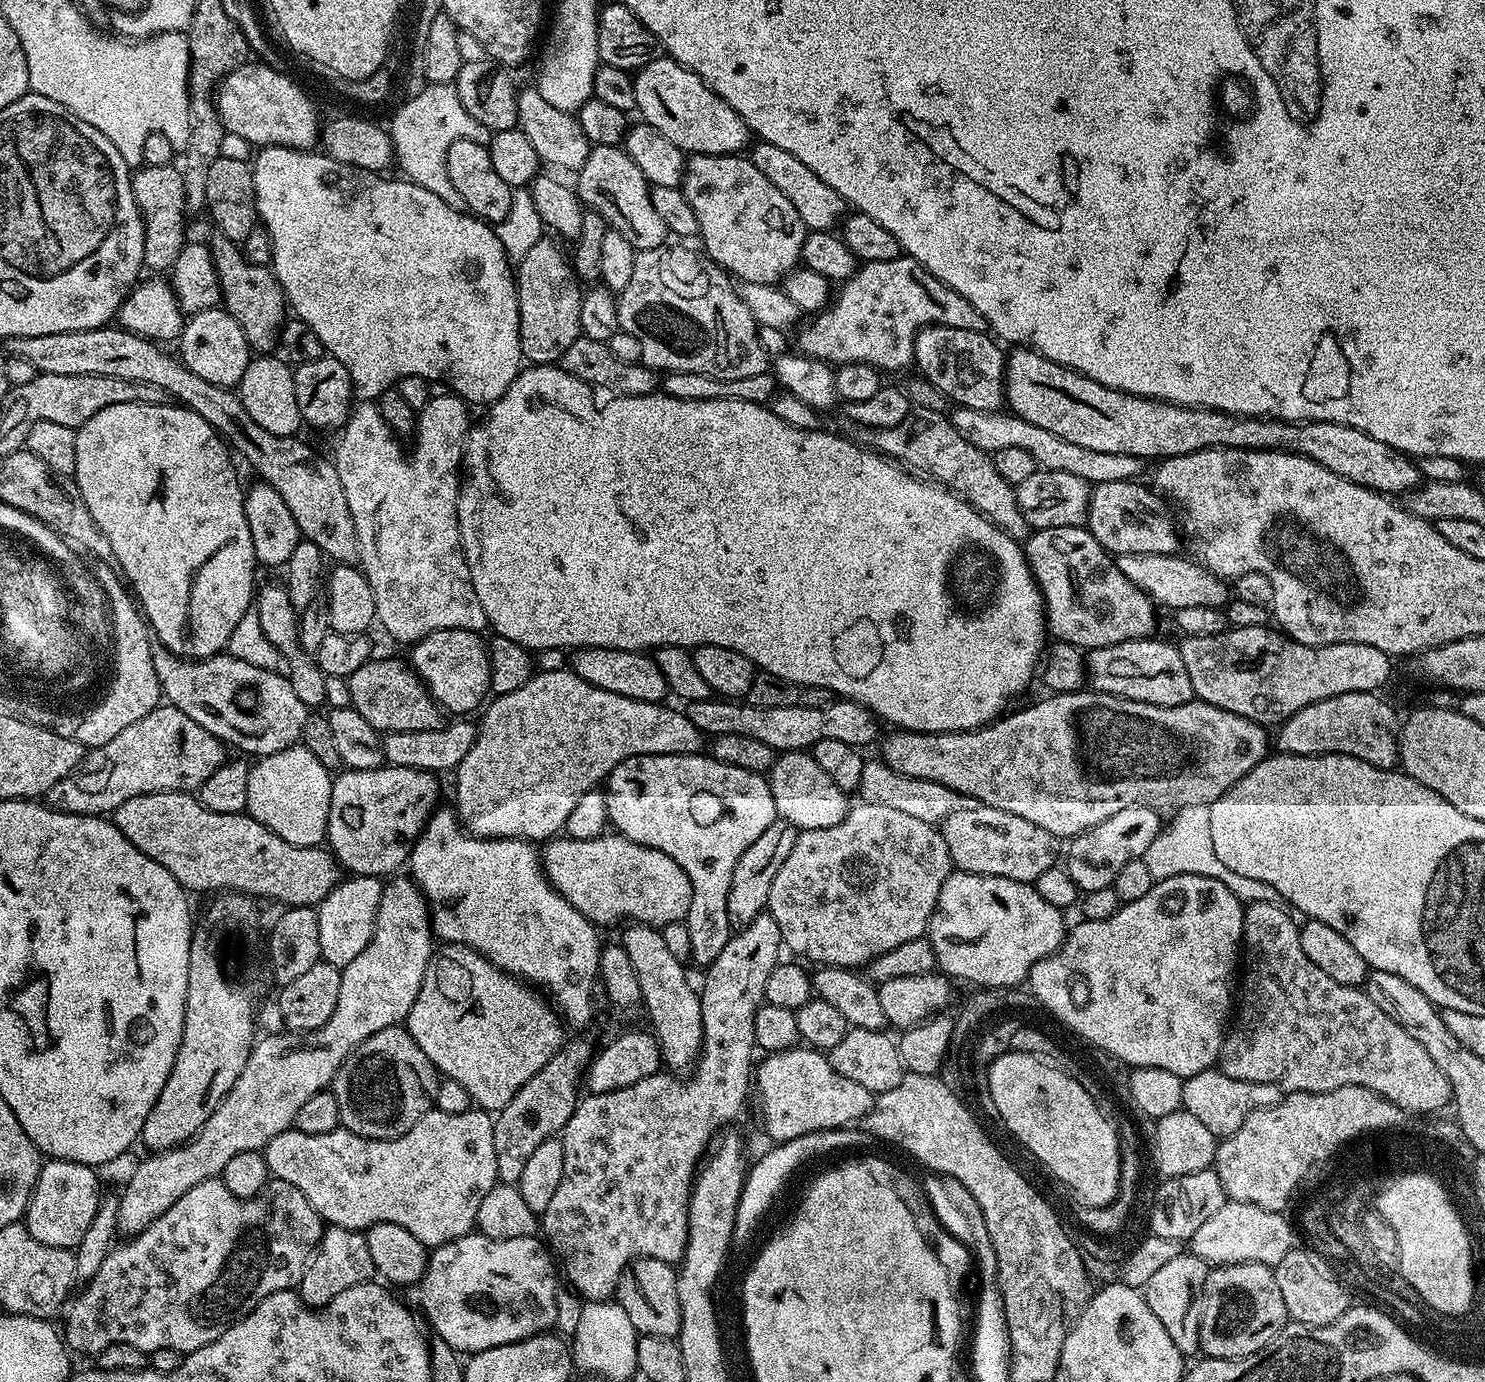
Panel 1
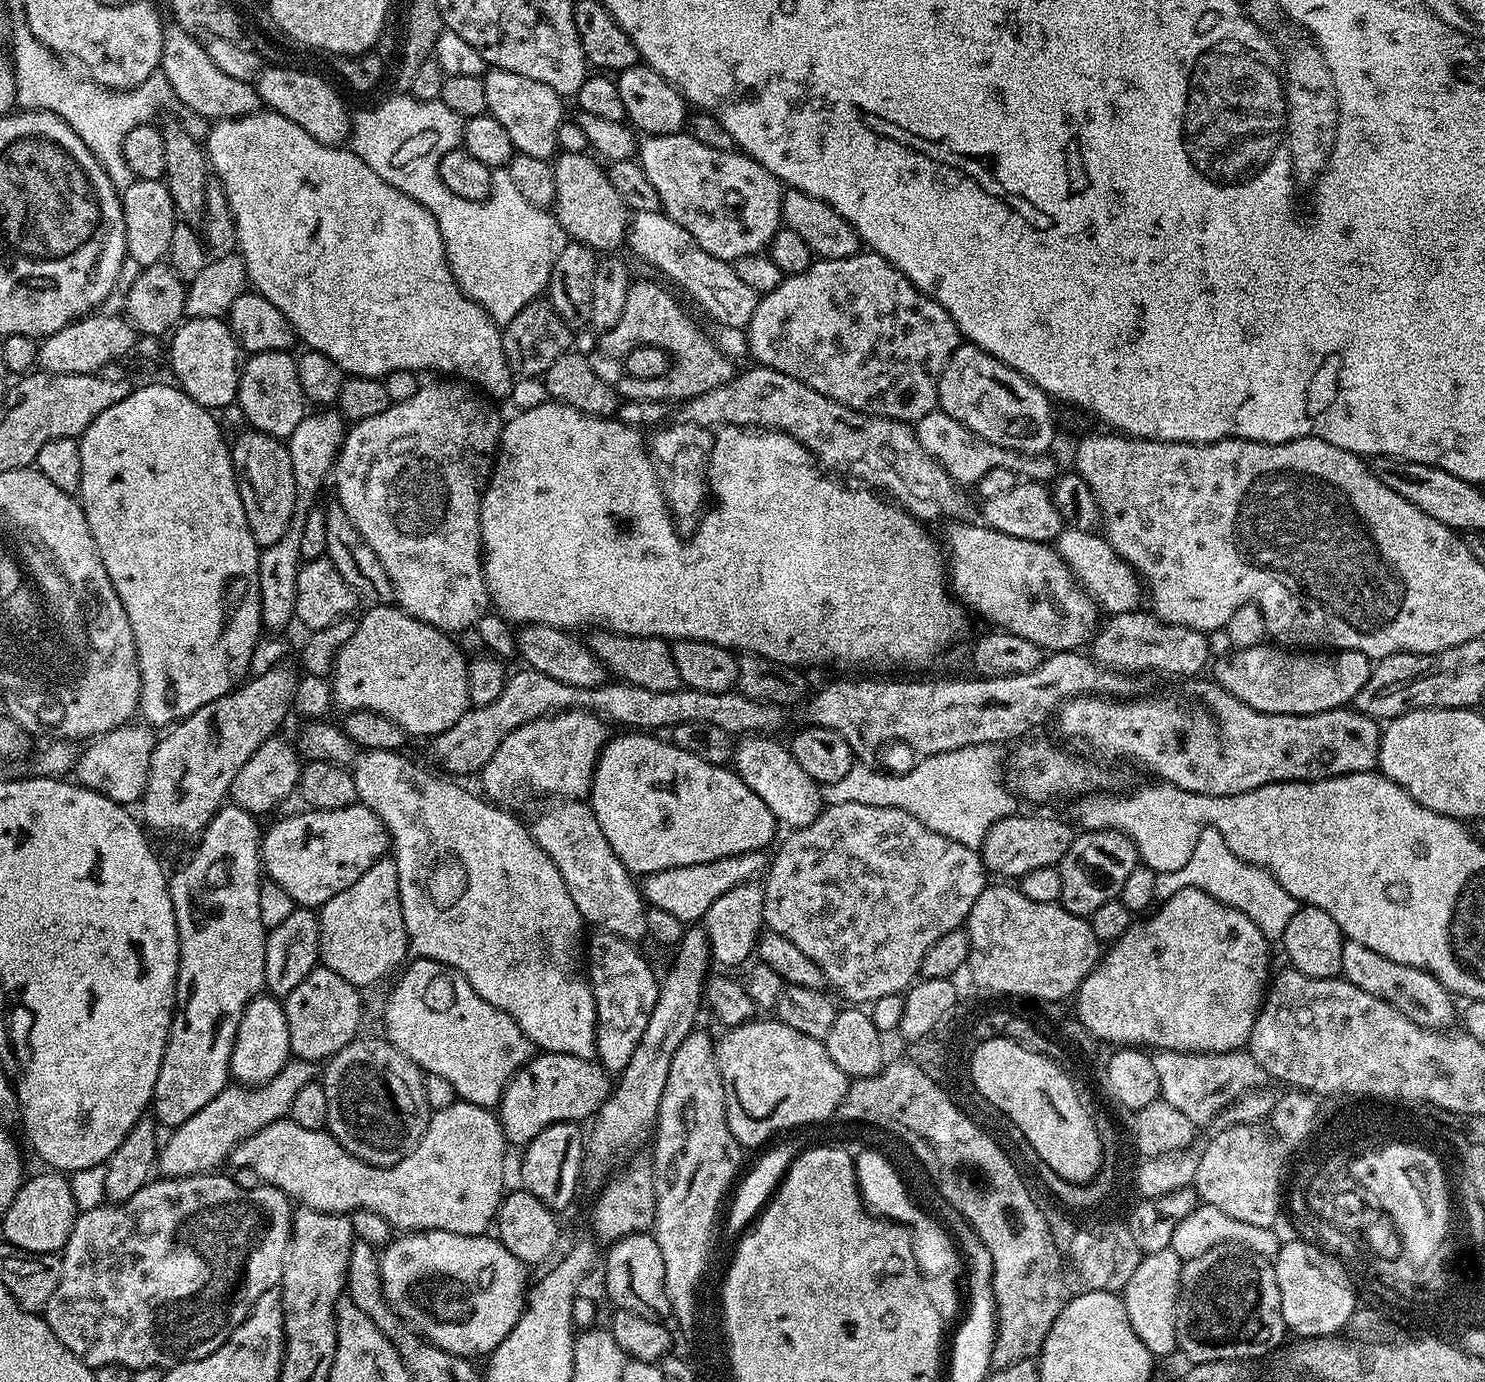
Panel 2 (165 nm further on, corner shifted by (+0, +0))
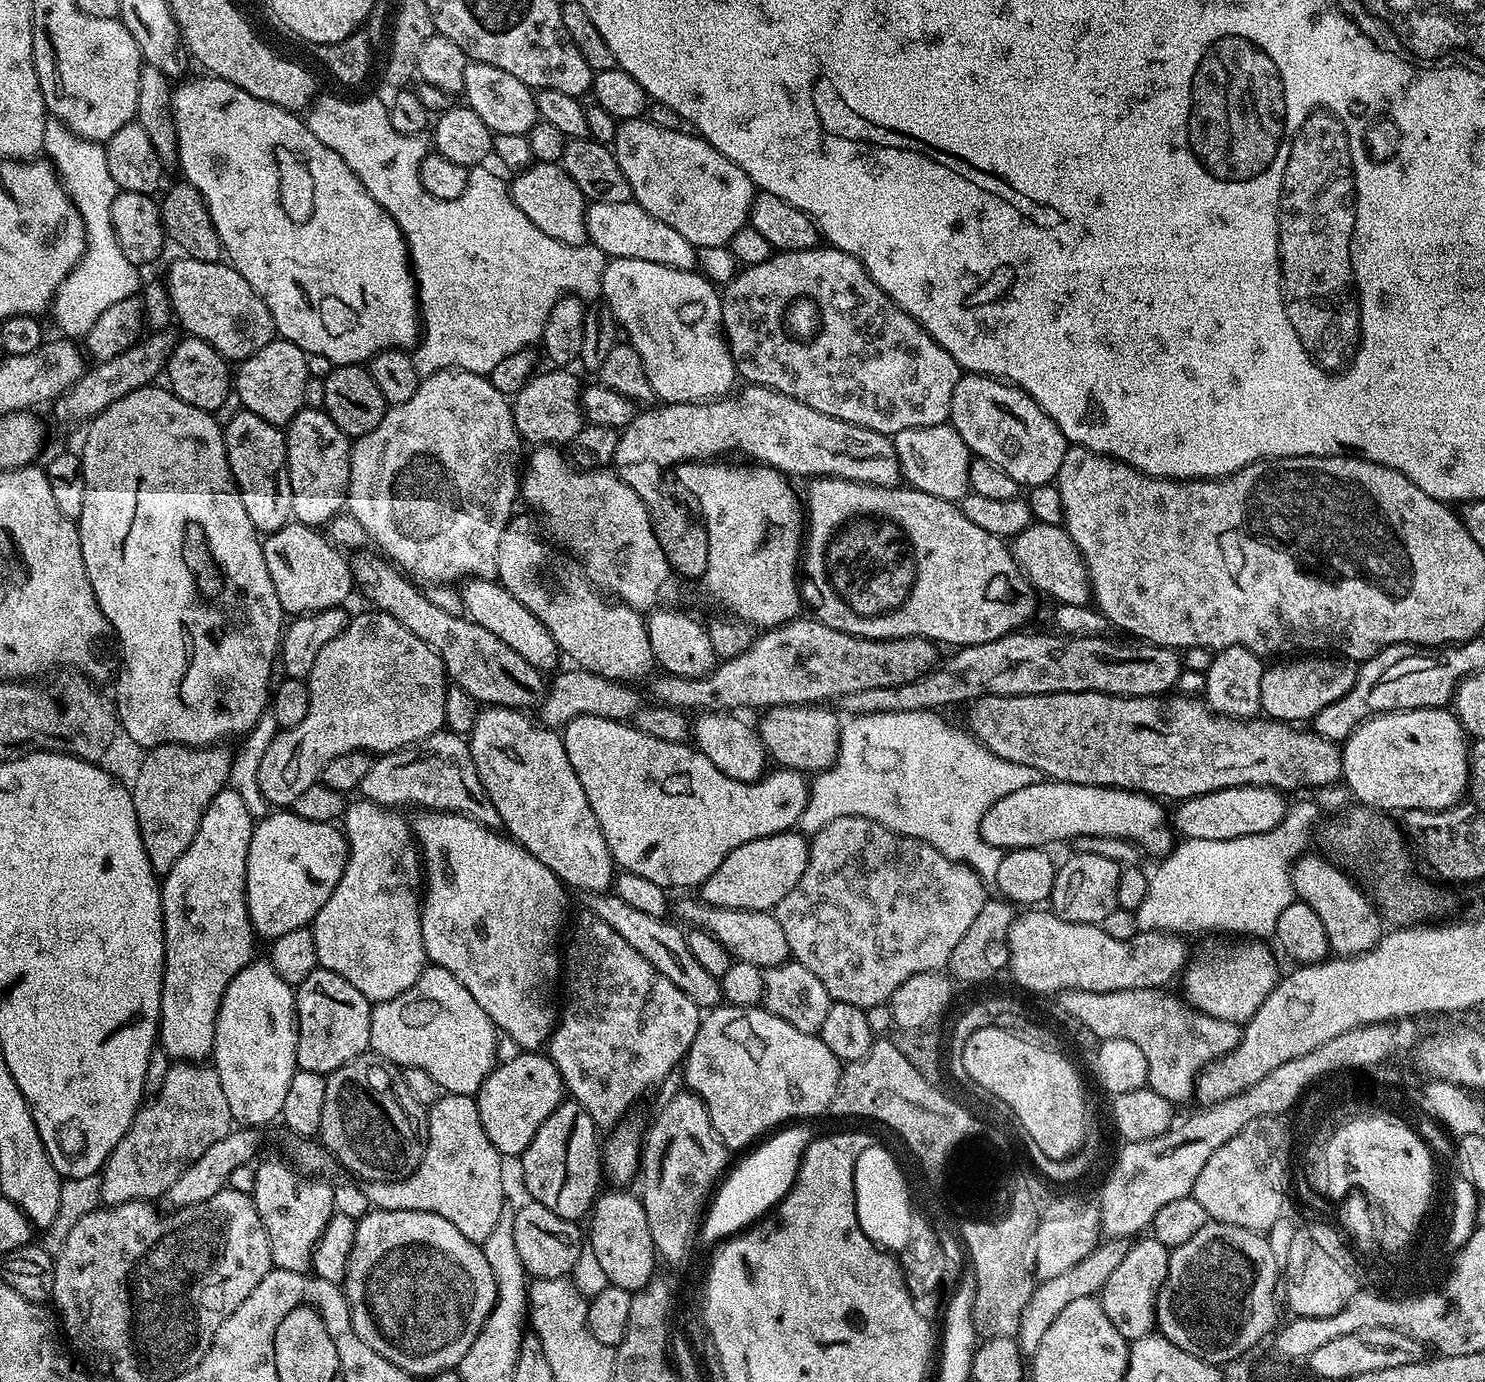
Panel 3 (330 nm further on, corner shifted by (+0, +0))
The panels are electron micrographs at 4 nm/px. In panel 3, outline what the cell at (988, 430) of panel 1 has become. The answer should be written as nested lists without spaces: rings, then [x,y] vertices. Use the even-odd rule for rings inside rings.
[[[951,423],[902,430],[892,437],[892,445],[898,454],[901,477],[911,487],[926,494],[934,494],[934,498],[953,502],[959,502],[968,495],[970,466],[974,457],[968,451],[966,442],[962,442],[962,434],[958,434]]]

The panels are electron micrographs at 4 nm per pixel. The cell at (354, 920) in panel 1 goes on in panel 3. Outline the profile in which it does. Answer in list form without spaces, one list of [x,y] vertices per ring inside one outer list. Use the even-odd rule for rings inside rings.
[[[356,798],[345,807],[342,831],[348,840],[346,870],[338,886],[334,886],[334,894],[330,894],[326,906],[318,910],[310,925],[318,950],[317,965],[338,974],[338,978],[346,978],[370,1002],[398,998],[398,994],[414,986],[426,967],[420,921],[422,857],[411,823],[396,812],[399,811],[363,798]]]

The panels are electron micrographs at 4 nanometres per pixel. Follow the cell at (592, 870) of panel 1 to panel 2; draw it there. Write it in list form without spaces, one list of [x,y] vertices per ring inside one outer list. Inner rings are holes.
[[[763,851],[743,852],[737,856],[718,858],[714,862],[658,870],[643,877],[642,895],[651,907],[667,910],[669,914],[674,914],[674,918],[685,922],[700,922],[706,910],[710,910],[710,906],[714,906],[714,902],[718,902],[726,890],[734,890],[734,886],[755,881],[765,875],[770,860],[764,855]]]

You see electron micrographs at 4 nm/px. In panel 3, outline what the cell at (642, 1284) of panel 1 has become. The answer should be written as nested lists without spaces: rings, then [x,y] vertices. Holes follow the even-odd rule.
[[[612,1190],[616,1192],[608,1192],[597,1195],[591,1209],[590,1221],[592,1220],[592,1252],[596,1255],[596,1264],[604,1271],[604,1276],[609,1285],[613,1288],[625,1288],[627,1292],[639,1292],[641,1288],[648,1285],[649,1280],[653,1279],[656,1268],[656,1256],[658,1257],[658,1249],[652,1243],[652,1235],[650,1234],[650,1226],[646,1218],[646,1210],[644,1209],[644,1201],[639,1195],[631,1196],[630,1193],[624,1192],[628,1190]]]

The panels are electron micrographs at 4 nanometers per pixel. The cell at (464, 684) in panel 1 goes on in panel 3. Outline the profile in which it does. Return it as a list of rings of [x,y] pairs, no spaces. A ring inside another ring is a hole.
[[[367,611],[362,613],[361,616],[353,615],[348,621],[346,630],[342,634],[338,634],[338,638],[334,638],[334,642],[322,646],[318,658],[314,658],[314,670],[310,670],[306,681],[310,694],[310,710],[306,714],[306,718],[302,722],[298,722],[298,726],[280,730],[273,741],[270,742],[270,746],[267,747],[266,754],[263,755],[258,769],[258,786],[261,787],[261,792],[268,800],[269,805],[291,806],[294,798],[298,798],[298,794],[302,794],[302,790],[306,790],[306,786],[317,783],[323,777],[324,767],[330,762],[334,762],[334,758],[338,758],[342,754],[350,754],[351,752],[367,752],[369,754],[396,752],[400,748],[408,748],[411,744],[417,744],[419,740],[424,740],[430,734],[441,731],[445,727],[446,694],[450,687],[450,681],[448,673],[444,670],[442,658],[438,658],[435,650],[426,646],[426,642],[422,642],[422,638],[418,638],[418,634],[410,634],[410,630],[406,630],[406,626],[402,626],[402,622],[395,620],[389,612]]]

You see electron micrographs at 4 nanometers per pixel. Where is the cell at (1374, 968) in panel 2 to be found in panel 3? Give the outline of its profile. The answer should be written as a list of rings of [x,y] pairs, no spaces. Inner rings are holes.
[[[1310,853],[1293,861],[1291,882],[1293,893],[1310,906],[1326,929],[1329,951],[1337,957],[1358,956],[1369,952],[1384,933],[1384,922],[1375,903],[1336,866],[1331,859]]]

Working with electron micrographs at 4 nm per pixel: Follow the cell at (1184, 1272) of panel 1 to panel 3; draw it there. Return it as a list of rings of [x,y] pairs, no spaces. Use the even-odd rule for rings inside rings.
[[[1154,1238],[1140,1240],[1129,1247],[1128,1253],[1114,1266],[1110,1278],[1106,1278],[1104,1287],[1098,1293],[1101,1306],[1106,1310],[1106,1318],[1131,1342],[1149,1335],[1156,1322],[1156,1295],[1166,1278],[1168,1269],[1168,1249],[1162,1242]]]

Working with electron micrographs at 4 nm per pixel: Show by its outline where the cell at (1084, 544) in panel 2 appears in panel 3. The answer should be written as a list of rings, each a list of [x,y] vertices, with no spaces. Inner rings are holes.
[[[1033,522],[1022,534],[1014,537],[1010,544],[1012,557],[1024,572],[1024,577],[1039,593],[1053,596],[1056,604],[1082,606],[1092,600],[1092,581],[1088,579],[1088,568],[1084,564],[1078,546],[1064,527],[1058,524]]]

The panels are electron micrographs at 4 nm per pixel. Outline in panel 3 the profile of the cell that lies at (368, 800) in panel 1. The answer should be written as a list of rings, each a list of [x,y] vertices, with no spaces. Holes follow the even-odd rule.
[[[272,810],[253,827],[246,862],[246,898],[253,933],[275,938],[306,928],[326,906],[348,861],[348,840],[335,823],[310,822],[291,810]]]

